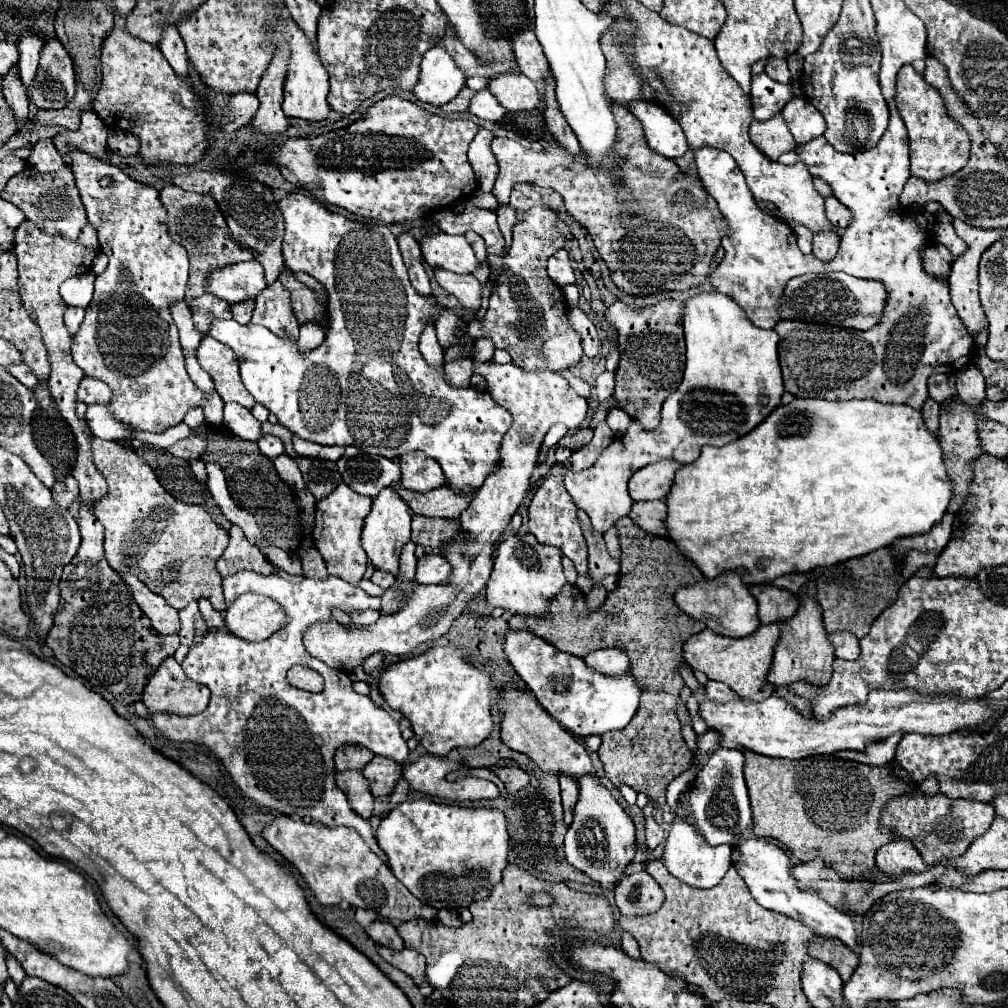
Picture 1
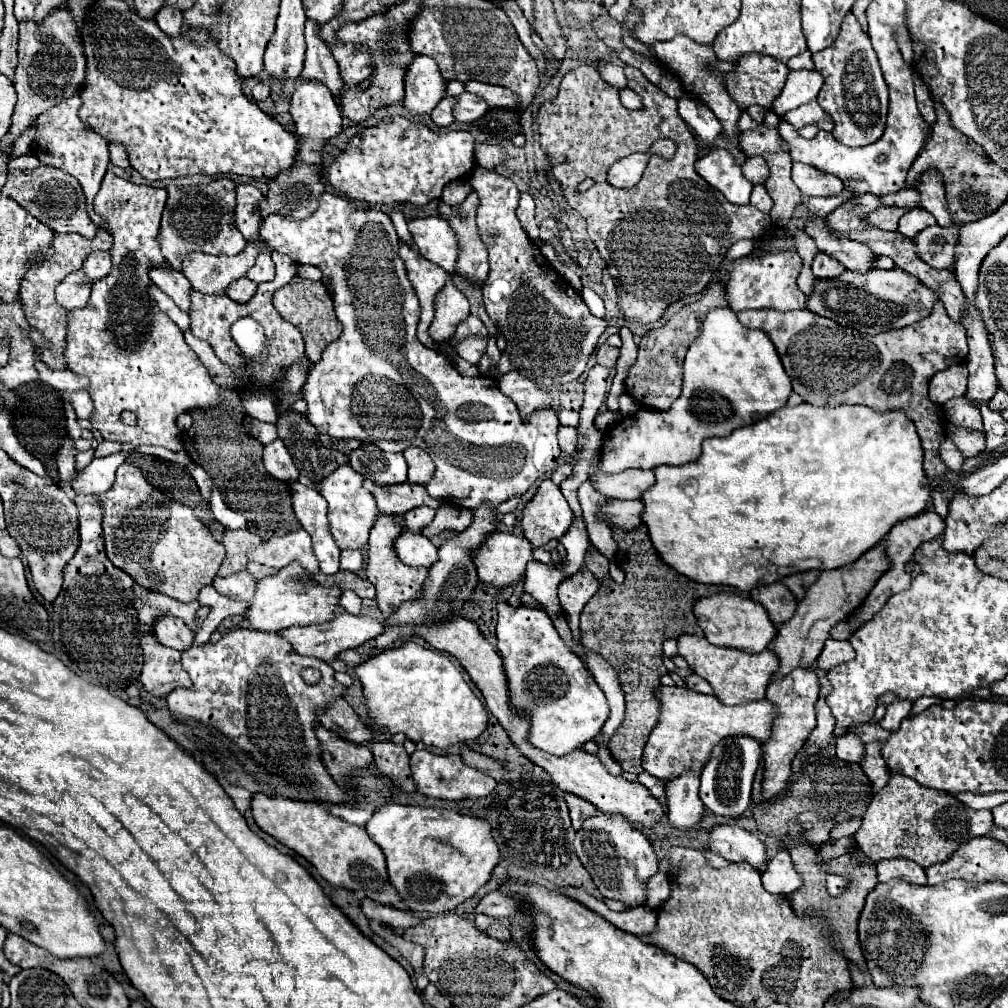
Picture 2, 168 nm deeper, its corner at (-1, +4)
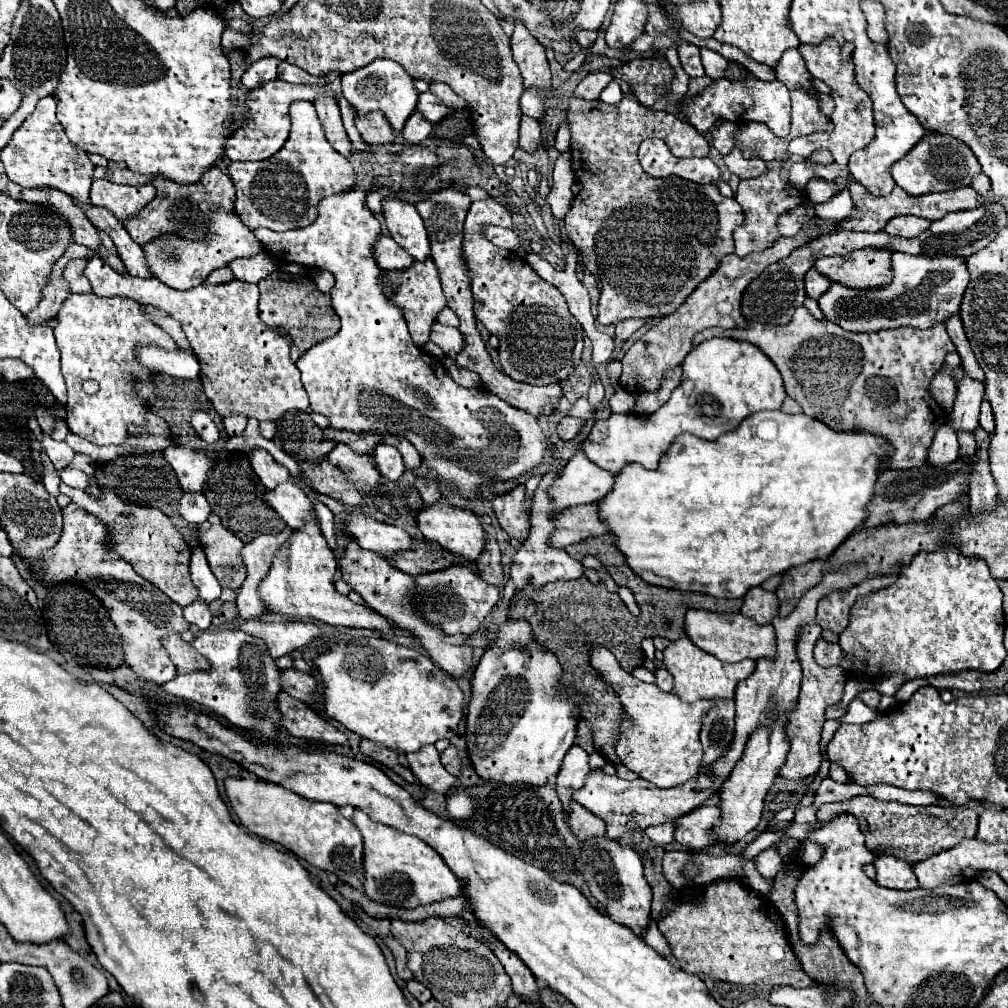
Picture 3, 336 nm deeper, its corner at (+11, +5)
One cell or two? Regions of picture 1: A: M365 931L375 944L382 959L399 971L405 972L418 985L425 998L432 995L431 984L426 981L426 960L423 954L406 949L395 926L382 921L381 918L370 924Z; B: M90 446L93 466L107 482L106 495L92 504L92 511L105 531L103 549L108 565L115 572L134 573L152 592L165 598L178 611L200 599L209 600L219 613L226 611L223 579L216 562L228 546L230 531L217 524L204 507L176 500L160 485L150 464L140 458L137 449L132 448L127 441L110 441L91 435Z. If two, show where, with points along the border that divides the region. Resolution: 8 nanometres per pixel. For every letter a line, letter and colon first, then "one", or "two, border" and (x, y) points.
A: two, border (377, 945), (390, 947), (395, 950), (405, 947)
B: one

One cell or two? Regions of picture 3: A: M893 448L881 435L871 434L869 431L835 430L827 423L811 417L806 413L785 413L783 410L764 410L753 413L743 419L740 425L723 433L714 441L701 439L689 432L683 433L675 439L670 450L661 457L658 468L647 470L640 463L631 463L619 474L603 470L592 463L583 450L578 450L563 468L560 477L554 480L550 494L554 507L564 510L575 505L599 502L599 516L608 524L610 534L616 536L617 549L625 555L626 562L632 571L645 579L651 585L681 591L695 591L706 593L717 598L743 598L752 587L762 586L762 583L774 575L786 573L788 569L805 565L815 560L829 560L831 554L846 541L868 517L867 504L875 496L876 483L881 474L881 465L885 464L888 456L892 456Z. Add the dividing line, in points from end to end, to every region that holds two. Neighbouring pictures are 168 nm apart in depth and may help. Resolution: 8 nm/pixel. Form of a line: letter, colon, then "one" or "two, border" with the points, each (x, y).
A: two, border (617, 474), (610, 490), (599, 502)

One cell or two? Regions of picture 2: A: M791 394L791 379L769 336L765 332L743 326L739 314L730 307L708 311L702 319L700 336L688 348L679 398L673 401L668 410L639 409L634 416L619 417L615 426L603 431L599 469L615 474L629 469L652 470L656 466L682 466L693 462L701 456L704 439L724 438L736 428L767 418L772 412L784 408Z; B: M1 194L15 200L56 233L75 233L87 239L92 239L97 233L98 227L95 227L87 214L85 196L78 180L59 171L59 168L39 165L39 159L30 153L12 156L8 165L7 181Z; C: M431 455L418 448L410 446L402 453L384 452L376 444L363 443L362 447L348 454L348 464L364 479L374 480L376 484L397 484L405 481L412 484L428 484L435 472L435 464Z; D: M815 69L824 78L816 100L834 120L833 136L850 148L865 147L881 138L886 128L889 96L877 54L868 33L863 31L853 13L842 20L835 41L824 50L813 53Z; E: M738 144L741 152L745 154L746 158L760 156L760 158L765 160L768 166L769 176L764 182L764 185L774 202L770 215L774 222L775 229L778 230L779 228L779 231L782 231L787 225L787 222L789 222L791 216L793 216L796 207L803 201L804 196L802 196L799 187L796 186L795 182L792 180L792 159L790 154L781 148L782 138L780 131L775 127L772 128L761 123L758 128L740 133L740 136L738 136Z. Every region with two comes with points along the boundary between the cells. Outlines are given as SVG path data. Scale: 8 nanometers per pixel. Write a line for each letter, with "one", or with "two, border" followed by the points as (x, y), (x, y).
A: one
B: two, border (40, 165), (34, 168), (14, 168), (8, 171)
C: two, border (402, 453), (401, 455), (407, 465), (408, 480)
D: one
E: one

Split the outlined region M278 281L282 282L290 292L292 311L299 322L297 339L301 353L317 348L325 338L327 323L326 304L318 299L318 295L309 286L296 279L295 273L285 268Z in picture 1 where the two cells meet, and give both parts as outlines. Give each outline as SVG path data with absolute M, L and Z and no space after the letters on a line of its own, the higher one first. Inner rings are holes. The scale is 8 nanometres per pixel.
M285 268L278 281L282 282L290 292L290 303L292 311L296 315L299 325L305 321L317 321L322 329L327 329L327 307L326 304L318 299L318 295L309 286L305 286L296 279L295 273Z
M305 321L304 324L299 325L297 342L301 353L317 348L324 338L325 329L322 329L321 324L317 321Z

